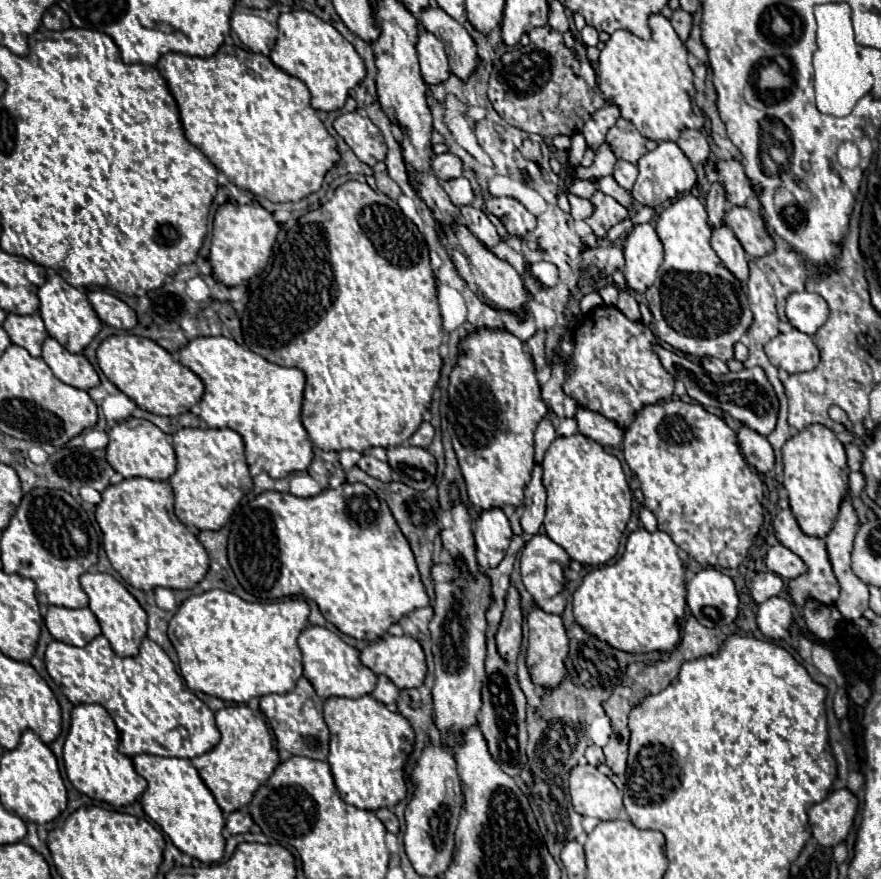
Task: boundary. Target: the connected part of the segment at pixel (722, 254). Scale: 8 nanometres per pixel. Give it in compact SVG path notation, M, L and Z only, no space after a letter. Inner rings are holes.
M722 222L718 228L712 230L712 248L718 254L718 258L724 262L724 266L742 282L746 284L748 278L748 260L742 244L734 236L732 228Z

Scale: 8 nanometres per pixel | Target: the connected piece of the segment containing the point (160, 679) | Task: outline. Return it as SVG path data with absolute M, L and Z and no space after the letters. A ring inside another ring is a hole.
M96 636L84 648L52 640L44 664L72 704L100 704L108 710L120 732L118 750L130 758L136 754L196 758L220 742L214 712L186 688L172 660L150 638L142 638L140 652L132 658L116 656L104 636Z

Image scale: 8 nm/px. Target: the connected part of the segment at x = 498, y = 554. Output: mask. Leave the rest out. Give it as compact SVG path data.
M502 508L480 512L480 516L474 520L474 538L478 566L482 570L498 566L512 538L512 528Z

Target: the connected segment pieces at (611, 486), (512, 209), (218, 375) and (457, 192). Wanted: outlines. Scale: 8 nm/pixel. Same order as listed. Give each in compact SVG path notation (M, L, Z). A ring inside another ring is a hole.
M574 434L568 438L556 436L556 440L550 444L550 448L544 454L542 466L544 466L544 486L548 490L546 518L544 518L546 534L556 544L560 544L572 560L584 566L600 566L610 562L618 552L622 532L632 515L632 490L626 482L620 460L614 454L606 452L598 442L582 434Z
M502 196L502 198L488 198L486 208L490 214L500 218L500 222L506 226L508 234L522 238L526 232L536 228L536 218L514 198Z
M198 336L198 338L190 340L186 346L182 346L182 348L178 350L178 360L180 360L180 364L184 364L186 368L190 368L190 370L204 382L204 396L202 396L202 400L200 400L200 404L198 404L198 406L200 406L200 420L204 420L208 428L230 428L230 430L238 432L238 434L242 436L242 440L244 440L244 454L246 454L246 462L248 462L248 464L258 464L258 462L260 462L262 468L268 472L270 478L284 478L284 476L288 476L288 474L292 474L292 472L304 472L304 470L310 466L314 454L312 454L312 442L310 442L310 438L308 438L308 434L306 434L306 430L304 430L304 426L302 426L302 422L300 422L302 392L304 392L304 374L302 374L298 368L284 368L284 366L272 364L272 362L264 360L262 356L254 354L252 350L240 346L240 344L234 342L232 338L224 338L224 336Z
M464 176L454 178L454 180L446 180L444 182L444 190L446 190L448 198L456 206L466 206L466 204L472 204L472 200L474 200L474 192L472 192L472 186L470 186L470 180L464 178Z

